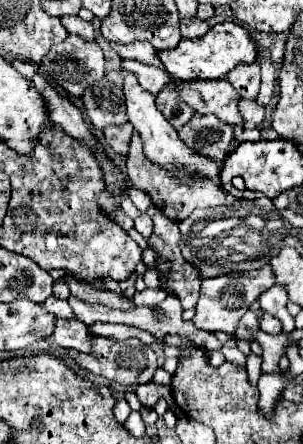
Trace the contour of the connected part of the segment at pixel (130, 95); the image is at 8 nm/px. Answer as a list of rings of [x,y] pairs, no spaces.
[[[122,70],[120,74],[122,74],[122,80],[124,80],[122,90],[124,90],[124,96],[126,96],[128,122],[140,132],[142,142],[144,142],[144,154],[146,154],[150,160],[154,160],[156,164],[170,168],[172,174],[176,174],[180,180],[188,180],[188,174],[190,174],[190,172],[204,172],[206,176],[216,178],[218,172],[220,172],[218,166],[216,166],[216,162],[206,160],[204,156],[198,156],[196,152],[190,152],[190,148],[178,138],[176,130],[168,124],[168,120],[166,120],[166,118],[160,114],[160,110],[156,108],[156,96],[152,96],[150,92],[146,92],[146,90],[138,84],[138,80],[136,80],[136,76],[134,76],[132,72]]]

